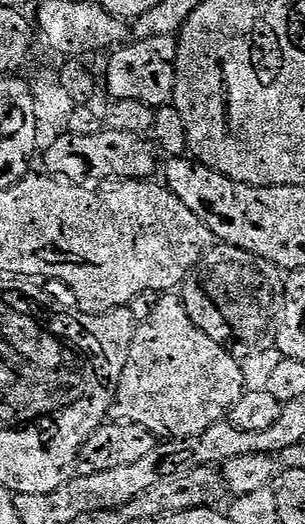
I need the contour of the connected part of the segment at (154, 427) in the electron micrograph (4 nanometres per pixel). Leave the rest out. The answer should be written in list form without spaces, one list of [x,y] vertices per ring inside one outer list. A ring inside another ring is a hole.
[[[177,294],[162,295],[155,314],[137,325],[137,333],[127,354],[127,366],[123,366],[121,381],[117,387],[115,412],[122,421],[138,424],[151,430],[158,438],[188,438],[202,436],[208,428],[222,423],[229,411],[239,402],[247,390],[242,361],[233,356],[221,344],[217,344],[191,318],[185,309],[184,299]]]

